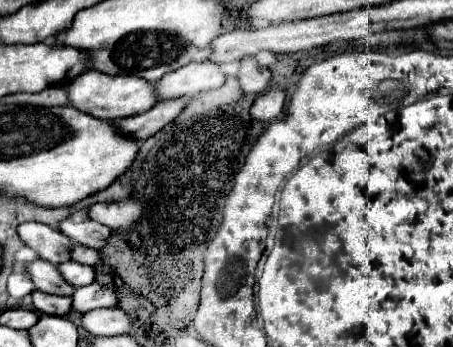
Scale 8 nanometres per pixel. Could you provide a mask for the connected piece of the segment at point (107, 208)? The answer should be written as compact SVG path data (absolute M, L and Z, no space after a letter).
M126 201L126 203L96 203L88 209L88 217L110 227L130 227L134 225L142 215L142 201Z

